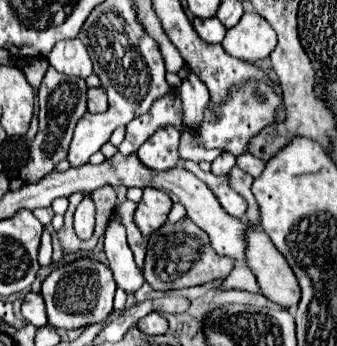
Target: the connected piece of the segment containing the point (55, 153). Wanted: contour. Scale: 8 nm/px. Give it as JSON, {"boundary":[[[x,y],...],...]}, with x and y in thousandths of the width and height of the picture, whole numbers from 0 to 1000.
{"boundary":[[[145,191],[110,266],[110,283],[116,283],[116,382],[92,410],[80,474],[56,491],[56,509],[74,526],[116,526],[128,509],[157,497],[169,468],[181,468],[199,451],[223,358],[258,324],[258,243],[240,225],[175,214],[163,197]]]}

